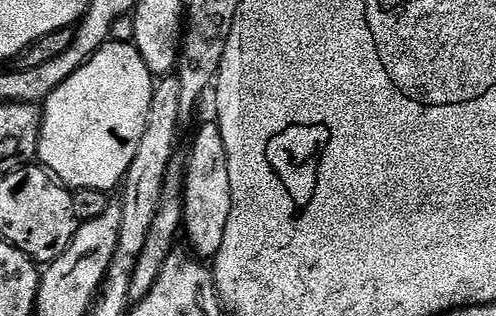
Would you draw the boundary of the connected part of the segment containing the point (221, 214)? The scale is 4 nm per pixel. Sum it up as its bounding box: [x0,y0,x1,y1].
[180,122,232,258]

